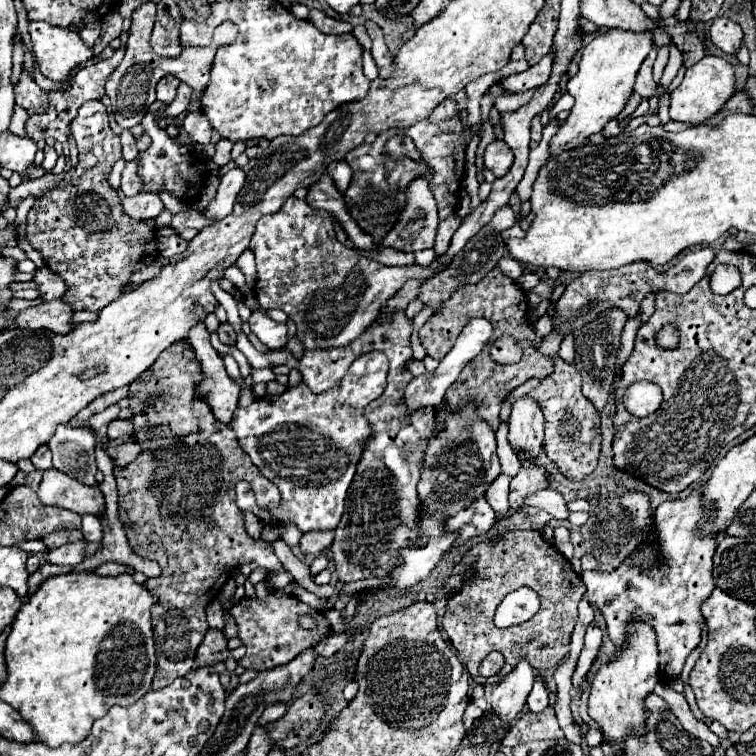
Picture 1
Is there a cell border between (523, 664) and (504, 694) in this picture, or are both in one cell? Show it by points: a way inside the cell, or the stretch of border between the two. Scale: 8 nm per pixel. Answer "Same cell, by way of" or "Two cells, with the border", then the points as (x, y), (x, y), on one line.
Same cell, by way of (517, 680)

